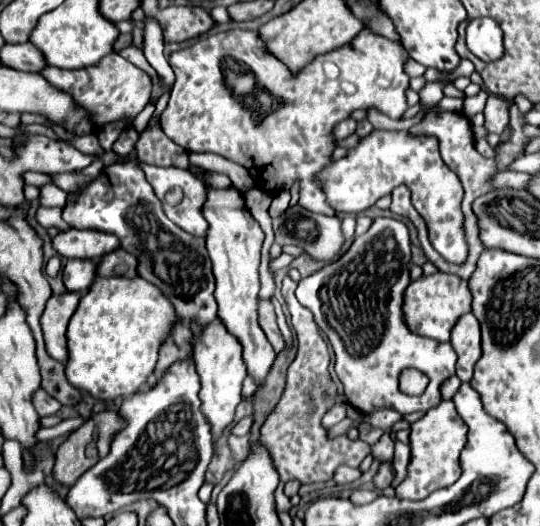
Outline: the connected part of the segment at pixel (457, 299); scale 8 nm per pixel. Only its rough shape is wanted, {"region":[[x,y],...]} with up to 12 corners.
{"region":[[435,272],[405,290],[403,318],[419,336],[449,342],[471,312],[467,280]]}

